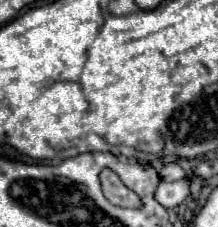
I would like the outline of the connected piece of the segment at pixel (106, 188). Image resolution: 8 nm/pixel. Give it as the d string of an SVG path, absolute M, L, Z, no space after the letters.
M104 169L100 173L100 181L102 181L102 191L110 203L120 207L142 207L140 197L132 189L128 189L110 169Z

